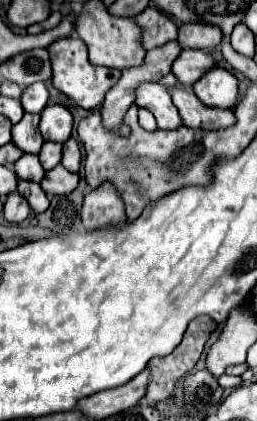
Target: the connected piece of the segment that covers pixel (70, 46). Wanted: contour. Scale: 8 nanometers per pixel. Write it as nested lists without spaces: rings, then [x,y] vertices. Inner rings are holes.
[[[58,38],[48,48],[52,60],[52,86],[74,100],[84,110],[92,110],[104,102],[106,92],[120,79],[120,71],[104,66],[94,66],[88,62],[86,44],[80,38]]]

